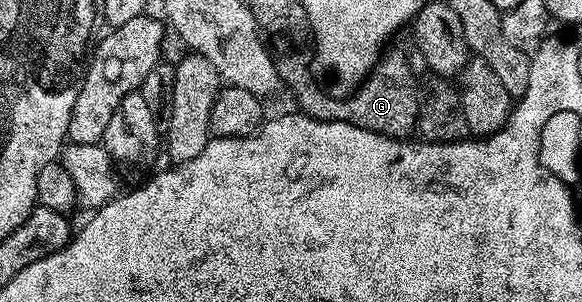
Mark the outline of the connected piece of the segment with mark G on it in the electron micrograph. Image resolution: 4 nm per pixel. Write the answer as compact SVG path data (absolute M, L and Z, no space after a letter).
M399 49L384 52L365 81L352 95L343 99L330 95L315 78L310 64L301 63L299 56L285 55L282 59L278 58L276 64L281 86L286 92L289 90L290 97L297 102L296 110L300 114L319 121L343 121L356 128L393 138L408 138L416 130L421 100L419 83Z

